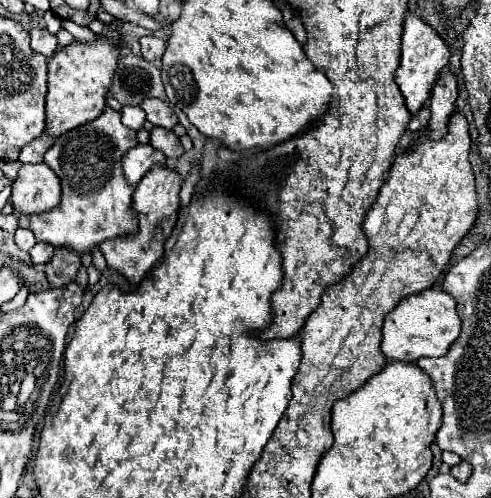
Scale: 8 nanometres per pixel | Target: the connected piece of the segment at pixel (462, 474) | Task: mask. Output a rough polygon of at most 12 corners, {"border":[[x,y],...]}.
{"border":[[460,462],[450,470],[454,478],[466,482],[472,474],[468,462]]}

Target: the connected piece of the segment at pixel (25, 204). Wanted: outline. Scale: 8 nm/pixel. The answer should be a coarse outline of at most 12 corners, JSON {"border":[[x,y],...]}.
{"border":[[24,164],[12,184],[22,214],[48,212],[62,188],[48,164]]}

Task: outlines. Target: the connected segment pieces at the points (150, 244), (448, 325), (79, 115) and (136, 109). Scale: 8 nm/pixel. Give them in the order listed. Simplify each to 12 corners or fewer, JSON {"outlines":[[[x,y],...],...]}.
{"outlines":[[[154,166],[134,192],[138,236],[100,246],[138,284],[178,218],[180,176]],[[442,288],[404,298],[386,318],[388,360],[448,352],[460,336]],[[118,24],[48,60],[46,134],[96,120],[118,62]],[[124,106],[122,122],[142,130],[146,116],[140,106]]]}

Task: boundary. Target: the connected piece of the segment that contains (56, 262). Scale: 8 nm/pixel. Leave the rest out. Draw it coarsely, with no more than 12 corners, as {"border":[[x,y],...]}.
{"border":[[56,248],[44,268],[52,288],[76,280],[80,254]]}

